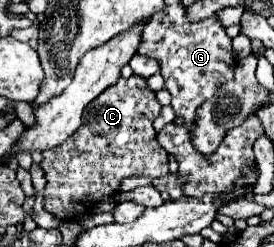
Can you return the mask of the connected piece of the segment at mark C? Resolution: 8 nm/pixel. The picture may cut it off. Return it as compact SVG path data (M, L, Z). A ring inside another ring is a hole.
M131 75L129 79L119 77L115 85L93 99L83 113L79 131L61 145L43 151L41 169L47 177L45 211L63 221L75 221L79 215L91 213L97 199L117 193L123 177L167 175L167 151L157 143L153 129L159 111L161 105L155 93L147 87L147 79L139 75Z

